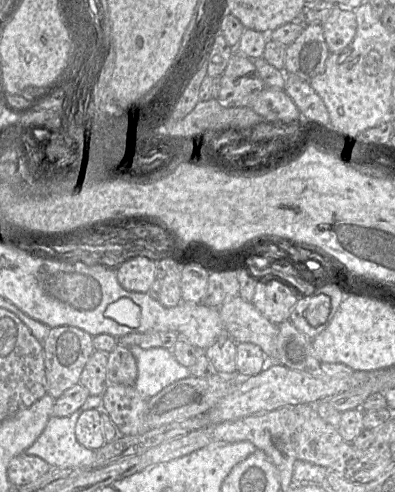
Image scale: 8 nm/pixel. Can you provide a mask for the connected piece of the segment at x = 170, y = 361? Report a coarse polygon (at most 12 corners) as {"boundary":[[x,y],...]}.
{"boundary":[[129,348],[145,399],[191,376],[171,349]]}

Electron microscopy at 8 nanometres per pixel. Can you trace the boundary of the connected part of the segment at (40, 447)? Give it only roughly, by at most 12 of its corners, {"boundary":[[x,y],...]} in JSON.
{"boundary":[[89,395],[70,416],[51,417],[24,453],[51,468],[92,468],[95,451],[75,427],[102,395]]}

